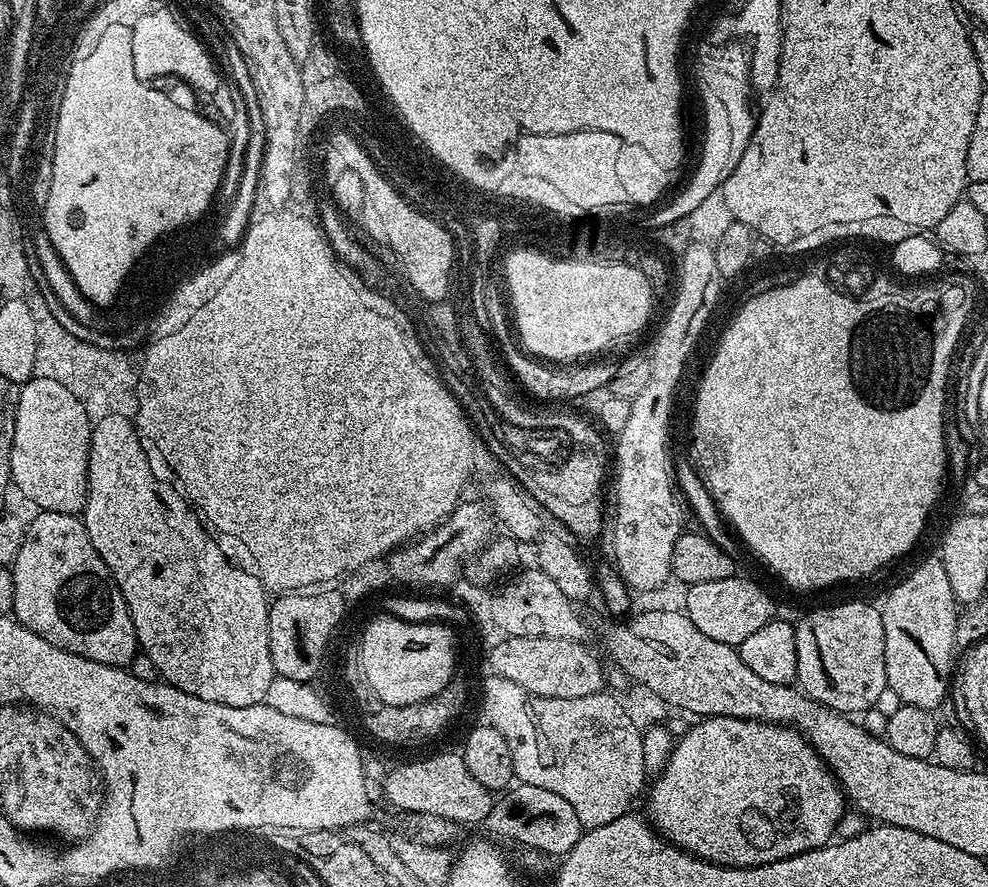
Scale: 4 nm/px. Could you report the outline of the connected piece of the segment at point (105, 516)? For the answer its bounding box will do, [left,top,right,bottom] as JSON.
[82,416,277,706]

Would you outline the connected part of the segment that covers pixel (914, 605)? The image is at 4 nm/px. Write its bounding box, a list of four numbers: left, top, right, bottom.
[880,559,958,710]

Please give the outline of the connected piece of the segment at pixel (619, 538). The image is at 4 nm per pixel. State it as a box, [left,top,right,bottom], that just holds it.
[612,384,682,593]

